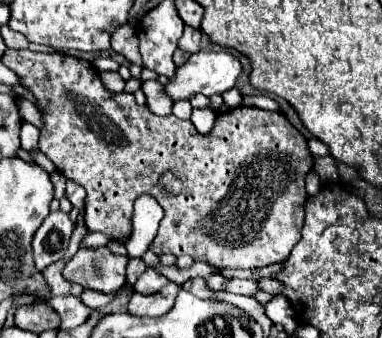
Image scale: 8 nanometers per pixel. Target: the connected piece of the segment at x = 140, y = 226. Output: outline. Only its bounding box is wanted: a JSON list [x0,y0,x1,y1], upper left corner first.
[125,196,163,258]

